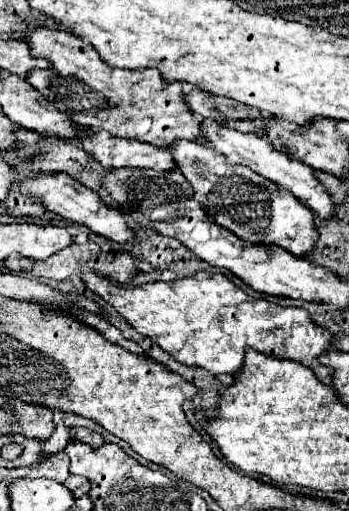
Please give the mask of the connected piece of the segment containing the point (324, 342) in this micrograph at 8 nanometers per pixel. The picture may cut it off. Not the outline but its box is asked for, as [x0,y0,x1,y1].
[80,270,332,382]

